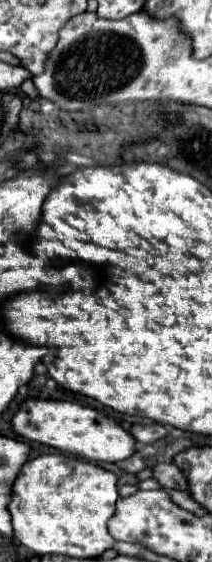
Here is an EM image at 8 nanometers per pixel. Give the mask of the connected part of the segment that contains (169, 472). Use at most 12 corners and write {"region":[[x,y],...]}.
{"region":[[175,463],[153,467],[153,479],[163,487],[187,491]]}

